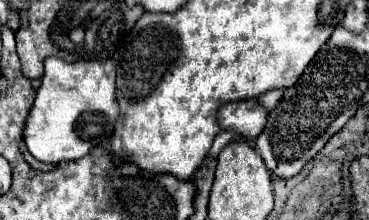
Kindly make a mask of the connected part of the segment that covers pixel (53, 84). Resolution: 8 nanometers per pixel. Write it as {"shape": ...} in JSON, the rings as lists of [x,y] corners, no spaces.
{"shape":[[[60,58],[44,60],[42,86],[36,92],[30,110],[24,142],[28,152],[46,164],[78,160],[94,146],[110,148],[112,132],[120,116],[116,102],[116,62],[64,62]]]}

